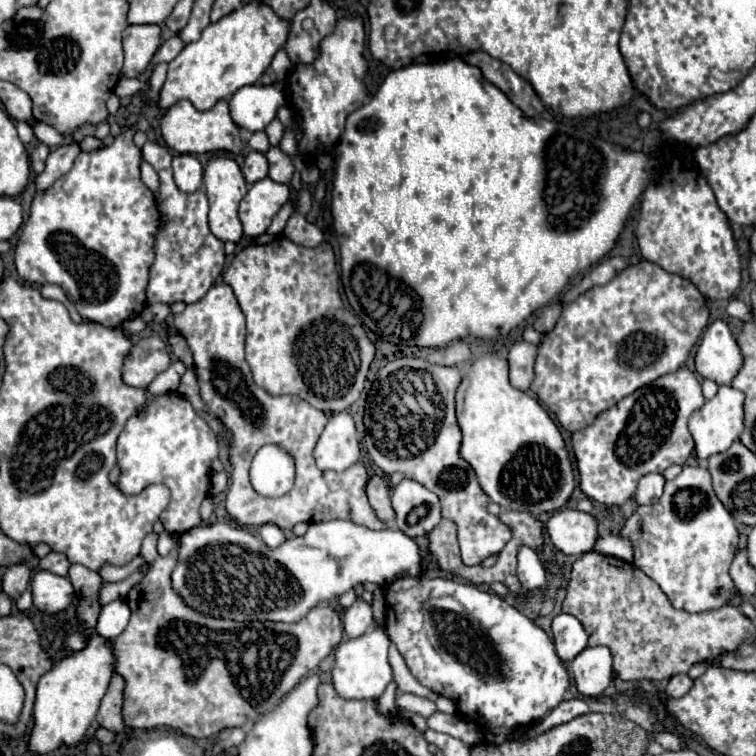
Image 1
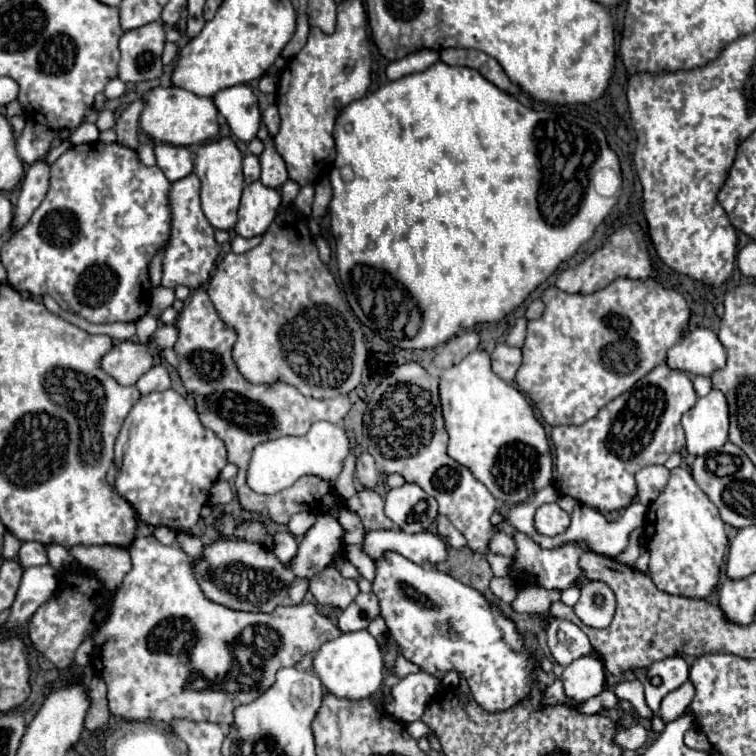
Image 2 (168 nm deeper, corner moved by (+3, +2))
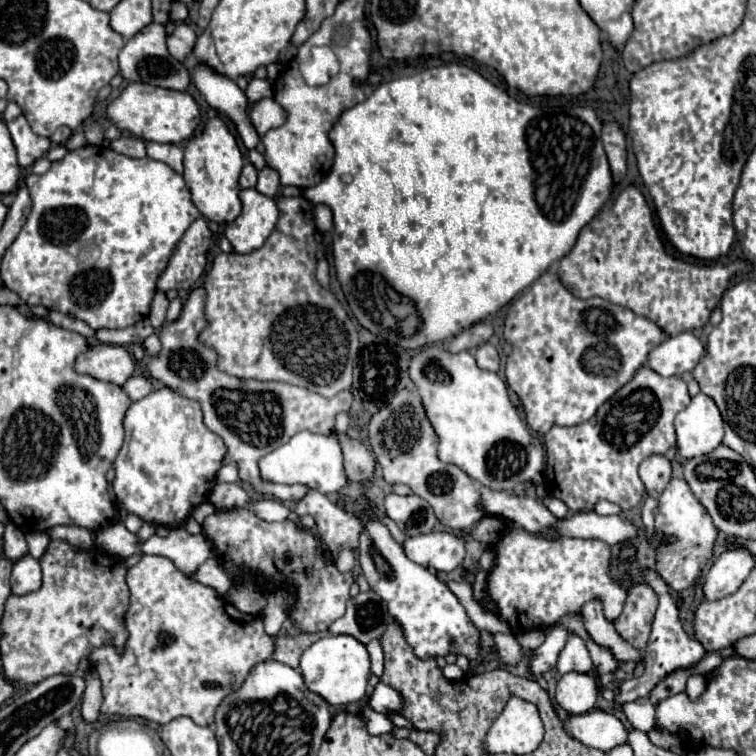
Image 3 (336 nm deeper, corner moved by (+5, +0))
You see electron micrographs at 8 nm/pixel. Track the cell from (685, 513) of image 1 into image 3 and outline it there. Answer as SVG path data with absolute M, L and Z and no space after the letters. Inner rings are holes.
M671 478L663 494L659 496L659 514L655 516L655 528L663 534L671 534L675 542L663 544L657 550L657 572L673 590L685 590L697 582L703 566L713 554L713 546L717 540L715 524L699 500L691 494L691 488L683 478Z

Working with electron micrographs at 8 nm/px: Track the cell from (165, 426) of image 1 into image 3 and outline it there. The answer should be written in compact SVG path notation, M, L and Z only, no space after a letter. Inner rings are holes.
M167 386L153 390L151 394L129 406L125 414L125 432L127 432L127 442L123 444L115 460L117 476L113 480L113 490L117 500L123 504L127 512L137 514L141 520L149 524L167 526L167 528L181 526L191 514L191 500L195 510L199 504L203 504L209 498L217 470L221 468L221 460L227 452L223 440L215 432L207 430L199 402L183 398L181 394L177 394Z

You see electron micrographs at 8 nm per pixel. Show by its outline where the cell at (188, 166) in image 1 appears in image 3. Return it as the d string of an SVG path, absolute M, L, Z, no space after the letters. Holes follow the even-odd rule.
M147 142L147 156L159 162L165 162L169 168L175 172L183 172L183 150L175 144L157 144L157 142Z

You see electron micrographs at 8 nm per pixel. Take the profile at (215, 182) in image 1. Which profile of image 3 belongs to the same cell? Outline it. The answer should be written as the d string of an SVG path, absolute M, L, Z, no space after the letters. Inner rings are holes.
M219 116L207 120L203 130L187 142L185 156L183 156L183 180L191 192L193 204L207 220L213 220L217 224L229 224L239 216L241 168L243 168L243 156L237 146L237 140Z

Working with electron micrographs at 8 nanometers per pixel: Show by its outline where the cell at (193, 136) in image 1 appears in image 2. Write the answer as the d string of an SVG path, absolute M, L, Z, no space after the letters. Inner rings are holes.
M169 86L169 88L153 88L143 96L147 100L145 110L141 112L141 128L155 140L165 142L173 146L195 146L203 144L219 134L219 122L217 122L217 106L213 104L213 98L199 98L189 90Z

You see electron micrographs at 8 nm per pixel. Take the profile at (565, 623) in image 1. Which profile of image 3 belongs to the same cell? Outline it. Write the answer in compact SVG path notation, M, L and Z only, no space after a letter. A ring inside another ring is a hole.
M575 634L569 636L565 648L561 650L557 670L561 674L569 674L569 672L591 674L593 672L593 662L591 662L591 658L587 654L587 646L579 636L575 636Z

